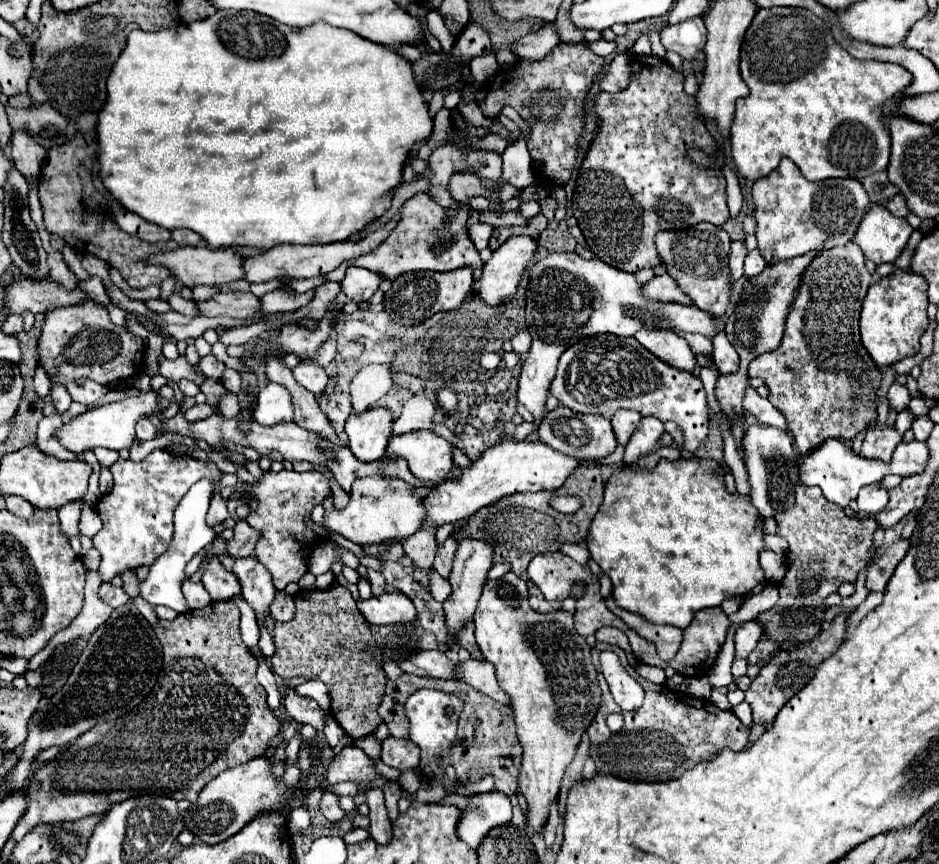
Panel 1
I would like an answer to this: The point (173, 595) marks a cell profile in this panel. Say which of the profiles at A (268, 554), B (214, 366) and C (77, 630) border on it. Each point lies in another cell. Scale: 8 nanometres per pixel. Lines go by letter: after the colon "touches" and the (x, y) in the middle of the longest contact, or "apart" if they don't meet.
A: apart
B: apart
C: apart

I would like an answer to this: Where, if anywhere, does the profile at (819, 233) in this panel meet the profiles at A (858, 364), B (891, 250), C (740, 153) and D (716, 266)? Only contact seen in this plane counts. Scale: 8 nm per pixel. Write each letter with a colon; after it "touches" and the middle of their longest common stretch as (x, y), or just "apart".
A: touches (835, 247)
B: touches (860, 222)
C: touches (803, 175)
D: apart

